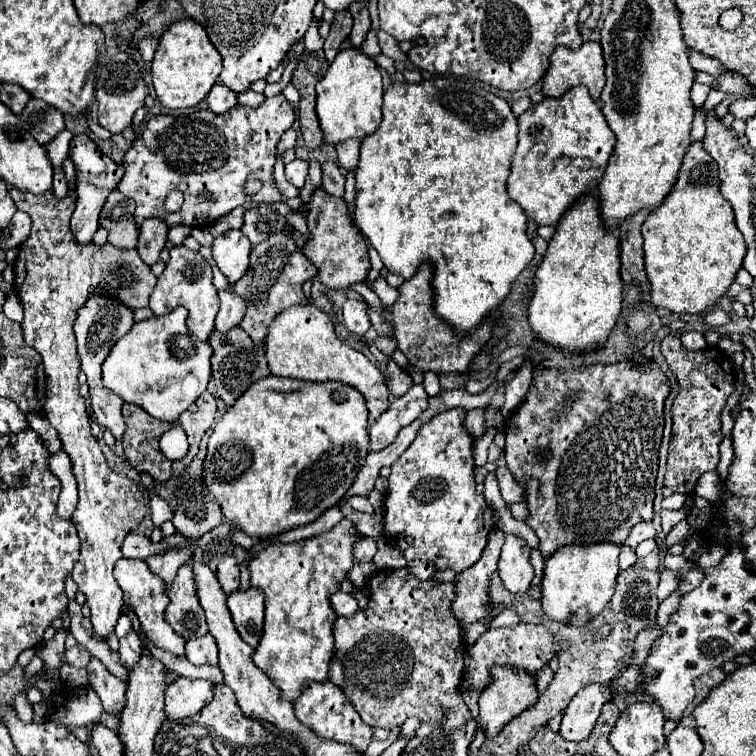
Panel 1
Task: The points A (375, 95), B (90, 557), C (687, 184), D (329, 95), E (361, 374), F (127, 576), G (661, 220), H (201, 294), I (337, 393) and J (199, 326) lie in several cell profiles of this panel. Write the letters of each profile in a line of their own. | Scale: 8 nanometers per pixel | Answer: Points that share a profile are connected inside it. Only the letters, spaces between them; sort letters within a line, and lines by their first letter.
A D
B
C G
E
F
H J
I

